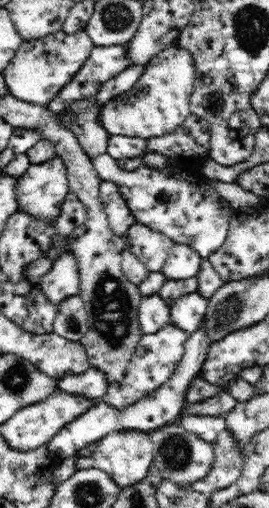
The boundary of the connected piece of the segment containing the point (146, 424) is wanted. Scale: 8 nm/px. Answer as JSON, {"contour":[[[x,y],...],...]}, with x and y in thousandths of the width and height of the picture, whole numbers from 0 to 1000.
{"contour":[[[758,632],[710,654],[691,665],[684,675],[684,697],[658,717],[654,728],[643,738],[610,754],[595,764],[584,764],[546,783],[513,789],[502,797],[480,799],[472,805],[424,805],[409,801],[401,793],[372,787],[335,803],[312,807],[290,815],[268,831],[253,831],[238,837],[238,843],[223,843],[216,850],[175,870],[171,884],[186,892],[208,894],[227,904],[253,900],[275,900],[283,890],[294,890],[305,882],[372,866],[409,850],[442,850],[465,846],[513,846],[558,850],[595,841],[651,835],[677,815],[677,803],[688,799],[684,780],[691,780],[691,768],[706,764],[714,748],[736,744],[743,736],[743,724],[766,709],[766,697],[773,697],[773,685],[781,685],[784,669],[766,657],[758,646]]]}

